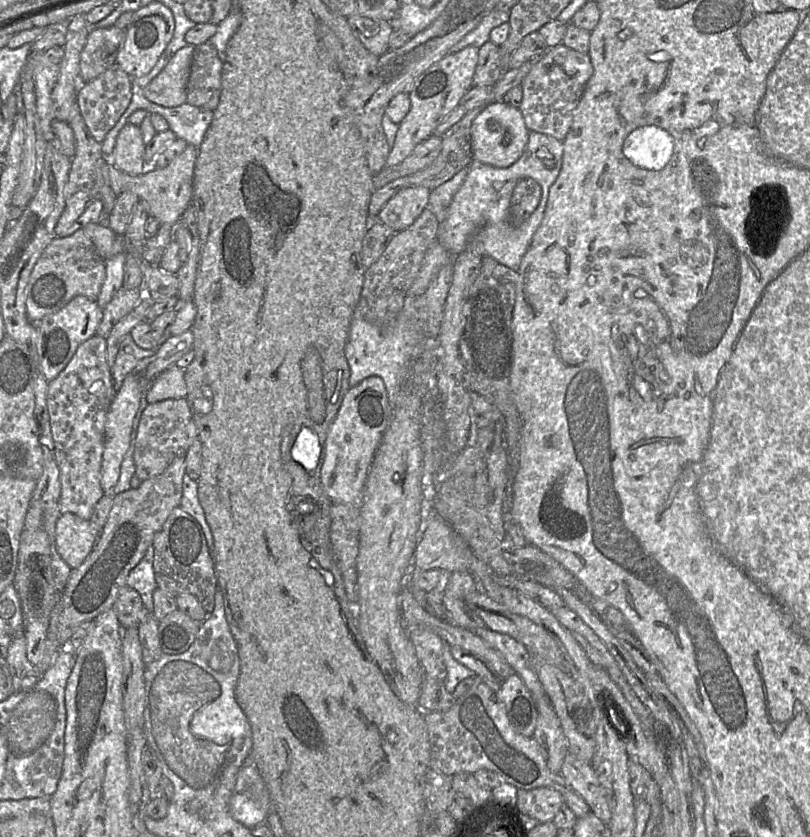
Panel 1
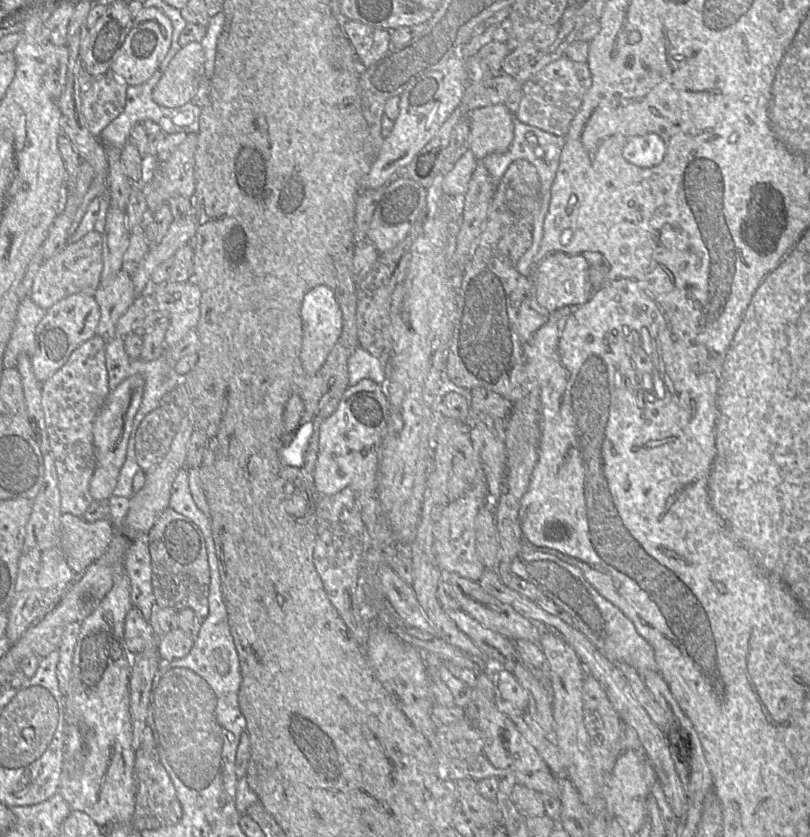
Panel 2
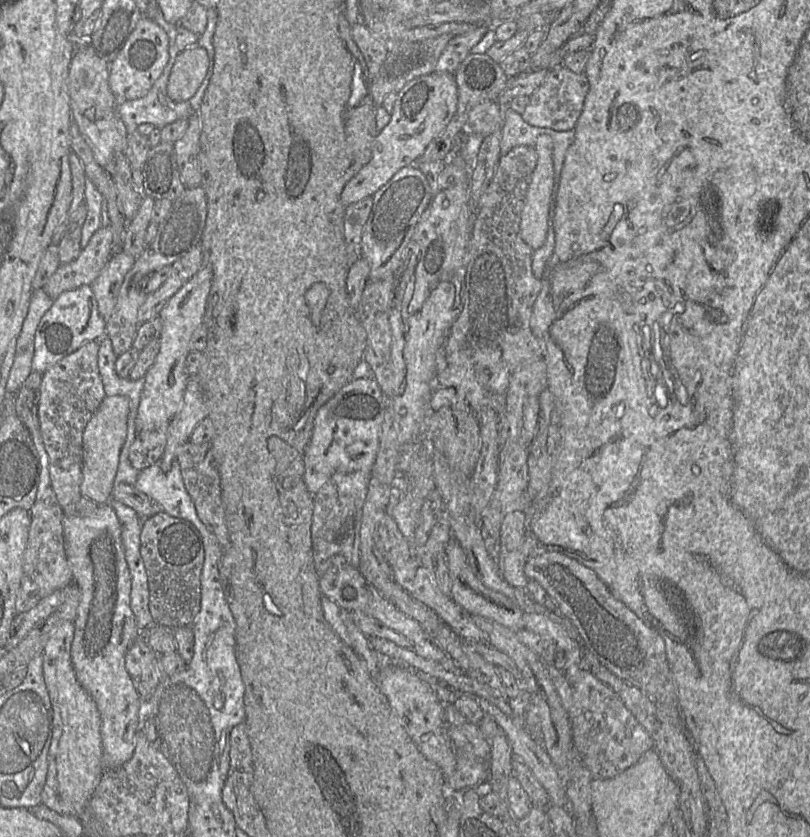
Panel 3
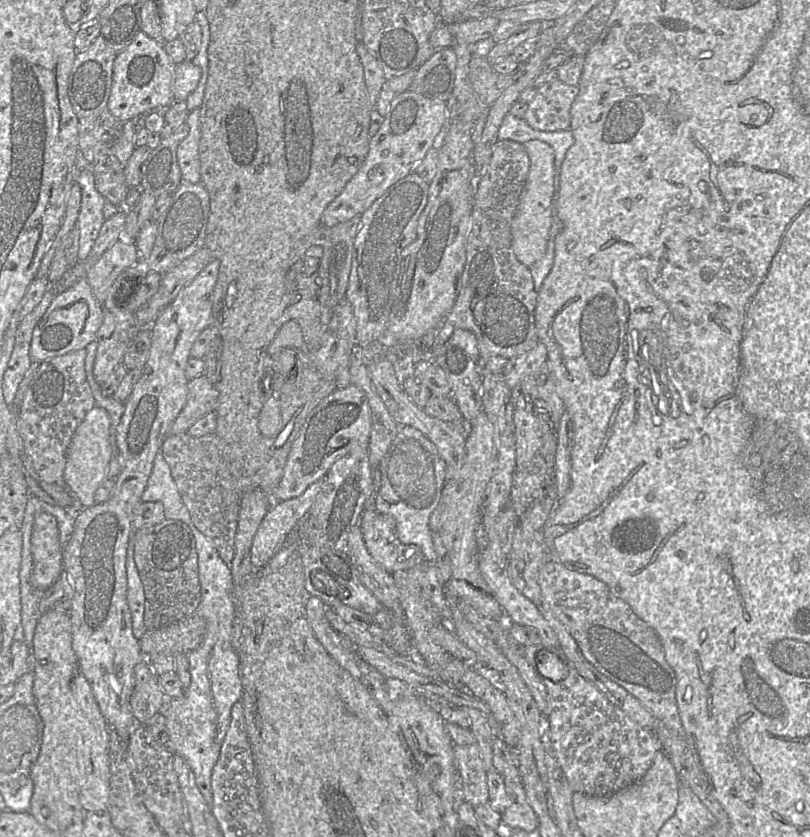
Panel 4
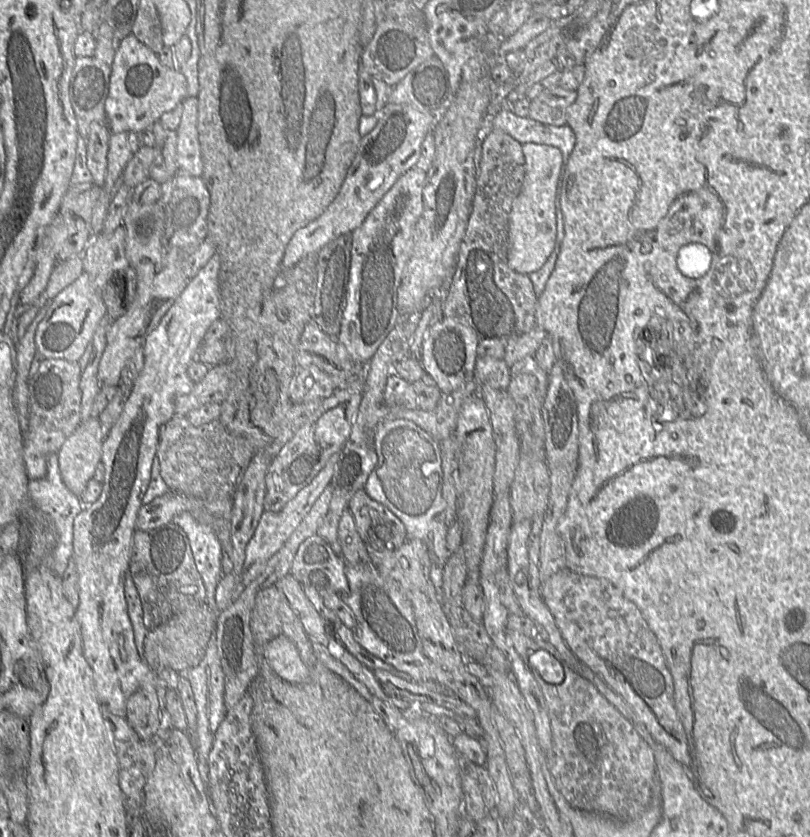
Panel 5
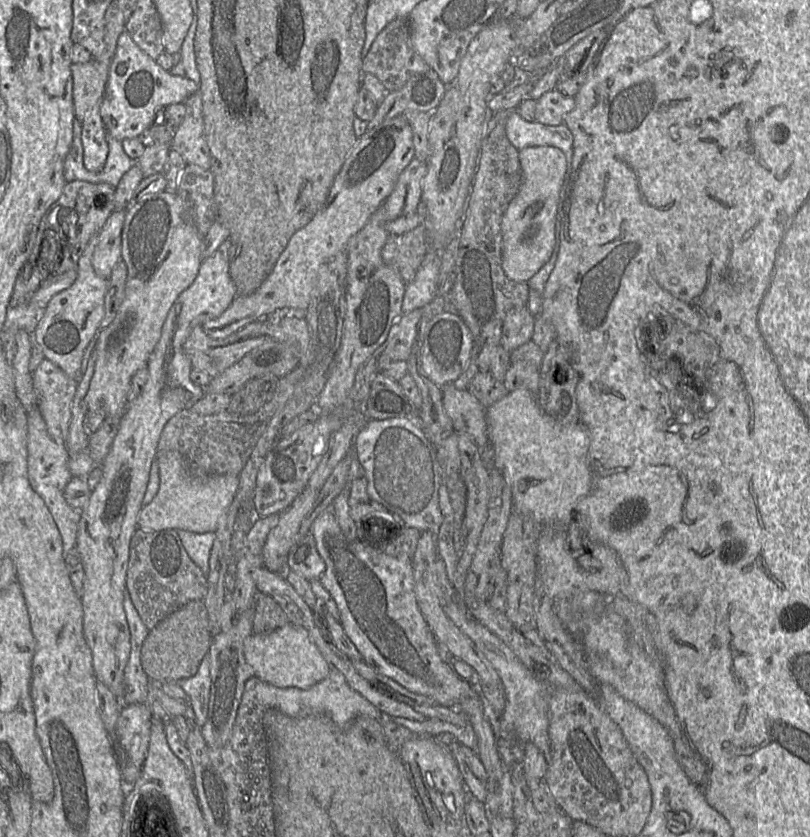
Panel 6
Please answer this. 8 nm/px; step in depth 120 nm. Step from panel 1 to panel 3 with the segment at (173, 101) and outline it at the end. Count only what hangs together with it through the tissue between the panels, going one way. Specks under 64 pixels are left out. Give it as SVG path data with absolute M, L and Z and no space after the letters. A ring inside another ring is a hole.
M200 46L179 52L167 84L168 97L175 102L189 101L201 86L208 66L207 51Z

